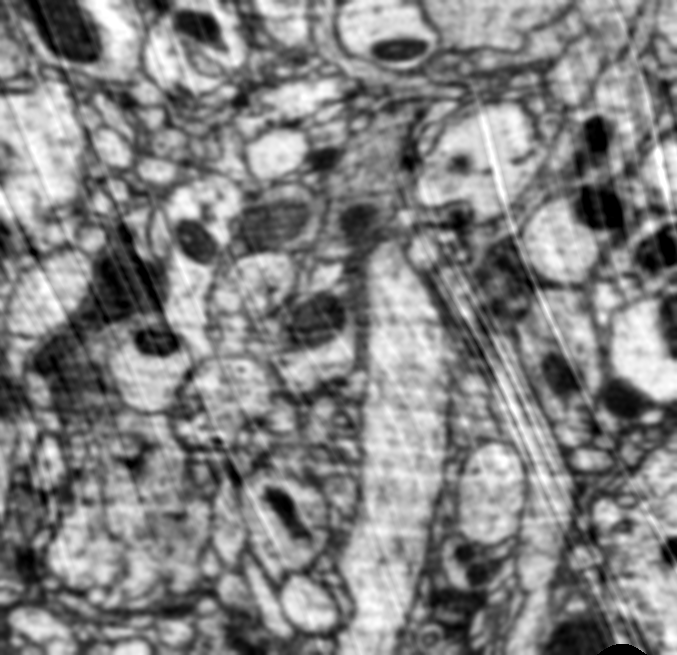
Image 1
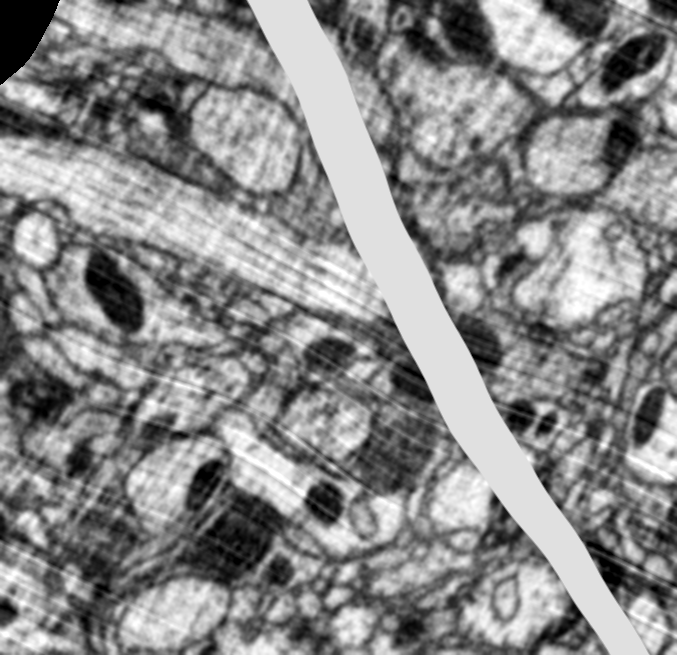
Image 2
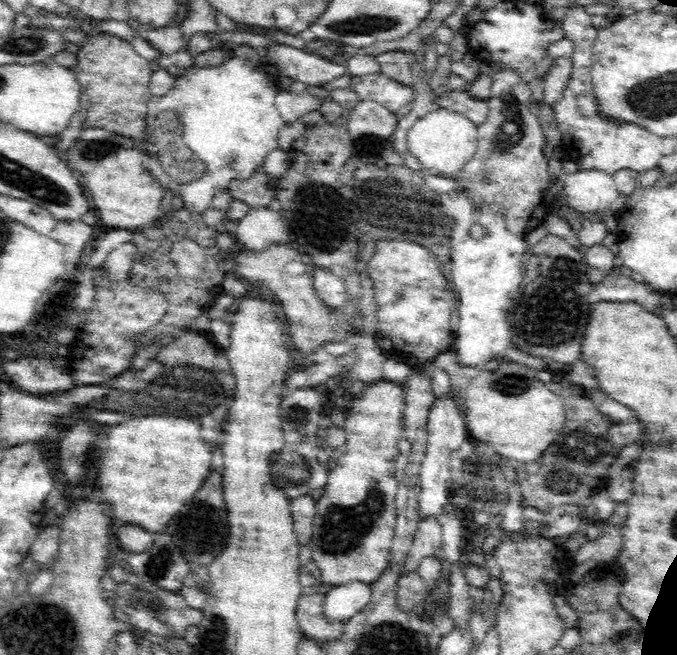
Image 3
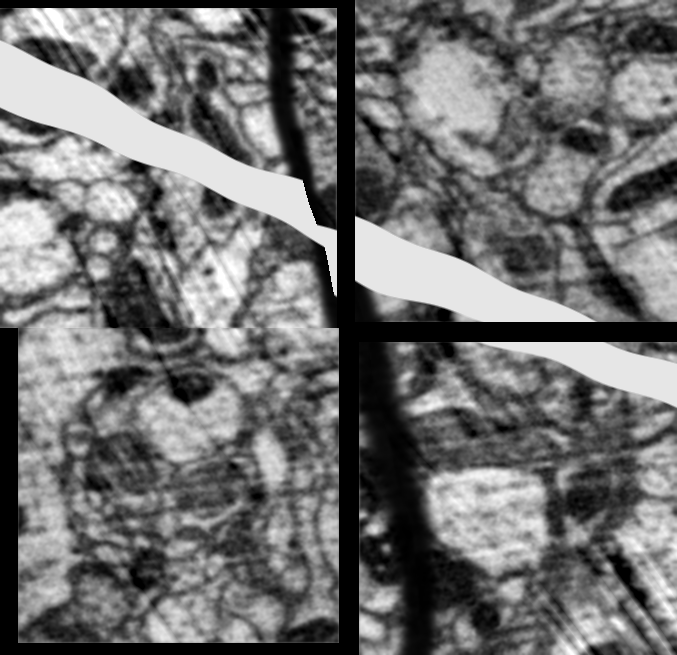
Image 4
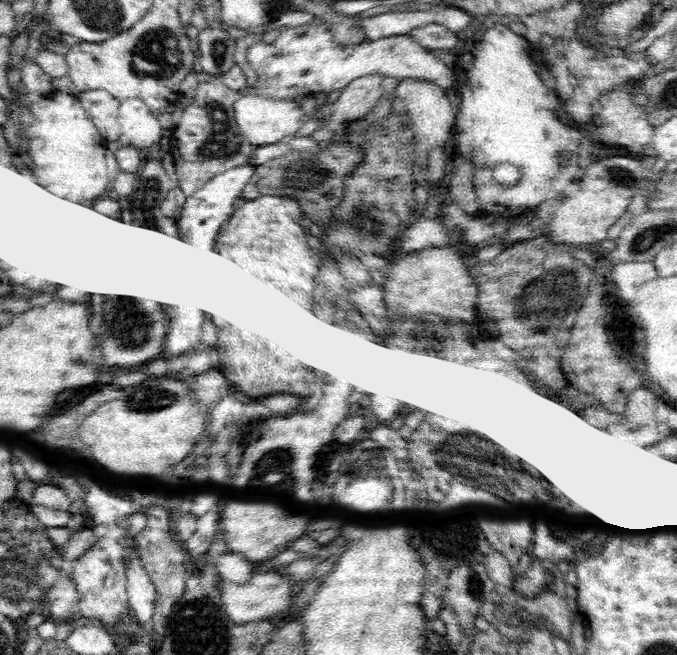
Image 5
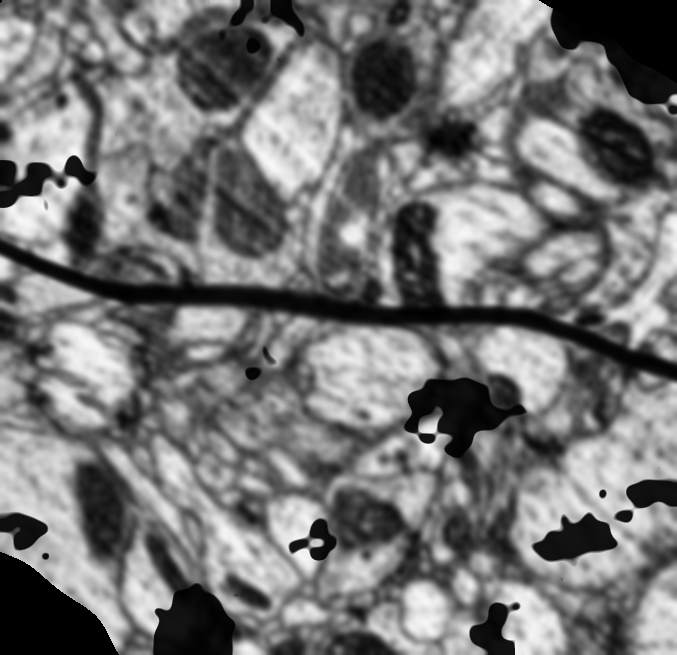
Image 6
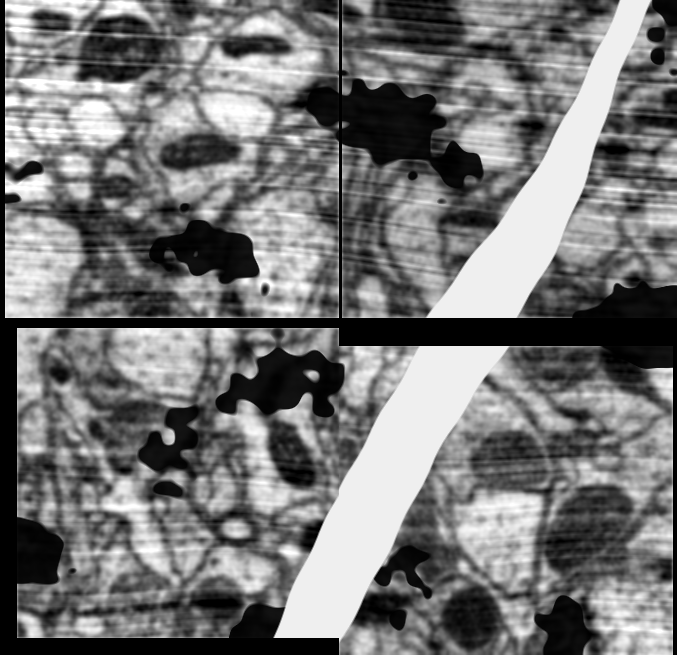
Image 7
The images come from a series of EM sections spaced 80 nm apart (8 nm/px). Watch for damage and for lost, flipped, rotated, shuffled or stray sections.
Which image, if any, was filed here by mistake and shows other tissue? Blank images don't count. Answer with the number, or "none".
none

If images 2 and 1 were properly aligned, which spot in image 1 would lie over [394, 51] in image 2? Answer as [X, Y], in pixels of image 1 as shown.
[576, 433]

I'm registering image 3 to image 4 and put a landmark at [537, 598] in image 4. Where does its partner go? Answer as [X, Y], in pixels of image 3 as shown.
[115, 555]

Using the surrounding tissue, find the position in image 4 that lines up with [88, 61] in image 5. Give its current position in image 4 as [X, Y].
[40, 160]

